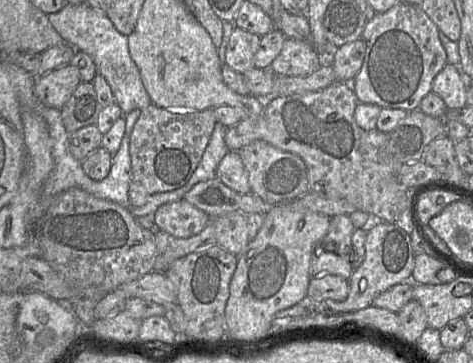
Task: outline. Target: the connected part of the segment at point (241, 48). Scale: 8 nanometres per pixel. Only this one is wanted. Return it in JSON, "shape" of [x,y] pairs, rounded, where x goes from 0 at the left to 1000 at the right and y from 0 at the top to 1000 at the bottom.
{"shape":[[[497,72],[476,146],[478,176],[510,204],[539,185],[537,160],[552,99]]]}

